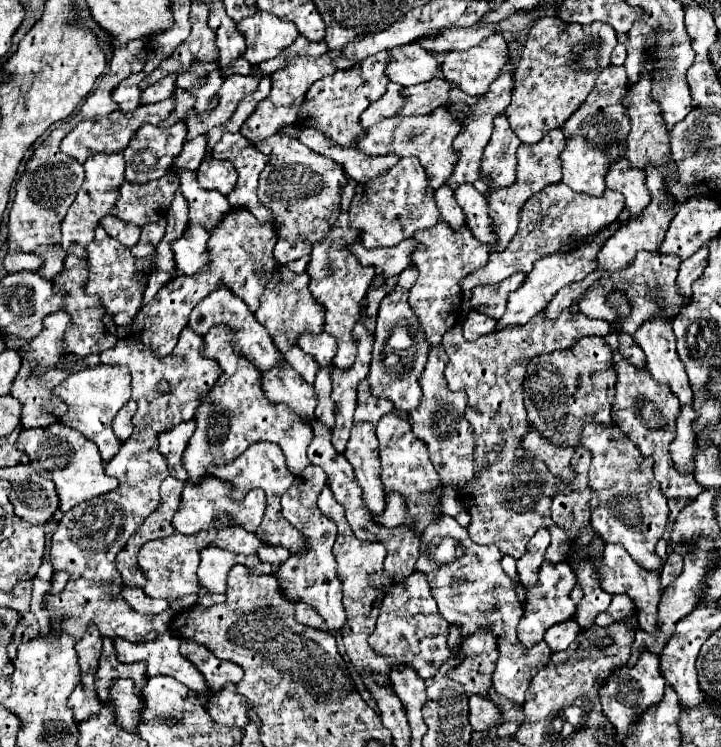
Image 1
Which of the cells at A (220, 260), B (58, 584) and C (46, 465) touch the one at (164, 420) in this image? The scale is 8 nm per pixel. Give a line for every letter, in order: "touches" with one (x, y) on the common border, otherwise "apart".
A: touches (153, 350)
B: touches (65, 585)
C: touches (100, 494)

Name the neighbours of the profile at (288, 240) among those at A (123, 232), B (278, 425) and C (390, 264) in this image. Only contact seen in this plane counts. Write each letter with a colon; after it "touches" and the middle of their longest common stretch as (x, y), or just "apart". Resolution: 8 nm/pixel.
A: apart
B: apart
C: apart

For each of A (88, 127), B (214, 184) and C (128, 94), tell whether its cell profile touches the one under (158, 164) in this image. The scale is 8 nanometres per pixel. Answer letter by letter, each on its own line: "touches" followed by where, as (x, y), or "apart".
A: touches (137, 130)
B: apart
C: apart

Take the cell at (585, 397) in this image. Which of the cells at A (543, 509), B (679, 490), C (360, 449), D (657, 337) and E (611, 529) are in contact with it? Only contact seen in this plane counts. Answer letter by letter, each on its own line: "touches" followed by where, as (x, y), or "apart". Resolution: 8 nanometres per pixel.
A: touches (522, 394)
B: touches (615, 376)
C: apart
D: apart
E: touches (587, 448)

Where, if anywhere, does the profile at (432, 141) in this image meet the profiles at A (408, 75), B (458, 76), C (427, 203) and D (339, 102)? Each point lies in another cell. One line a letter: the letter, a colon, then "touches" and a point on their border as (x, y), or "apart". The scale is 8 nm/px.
A: apart
B: apart
C: touches (421, 166)
D: touches (357, 139)

